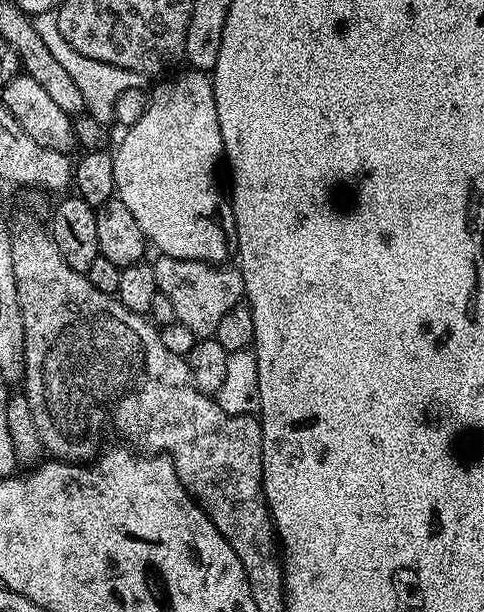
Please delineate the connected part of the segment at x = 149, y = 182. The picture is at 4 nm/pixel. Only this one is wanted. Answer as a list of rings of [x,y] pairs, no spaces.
[[[187,71],[187,76],[178,76],[175,80],[170,80],[155,96],[147,103],[144,114],[140,118],[140,122],[129,125],[125,129],[126,137],[122,140],[118,152],[113,153],[114,173],[116,174],[116,186],[114,191],[117,199],[124,202],[124,206],[128,206],[128,210],[132,210],[132,214],[136,217],[136,223],[139,224],[140,230],[144,230],[147,241],[151,245],[154,244],[157,250],[163,256],[171,256],[172,258],[184,258],[185,260],[199,260],[205,264],[225,265],[226,260],[231,259],[232,253],[236,248],[234,238],[234,209],[231,208],[227,193],[218,185],[218,160],[223,159],[222,151],[222,135],[220,134],[220,122],[216,114],[216,102],[214,101],[214,86],[211,77],[206,74],[199,74],[197,71]]]

